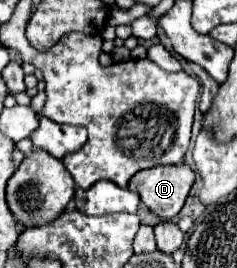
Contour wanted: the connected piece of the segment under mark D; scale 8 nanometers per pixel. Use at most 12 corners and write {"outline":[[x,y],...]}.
{"outline":[[186,164],[132,176],[128,188],[172,220],[194,184]]}

